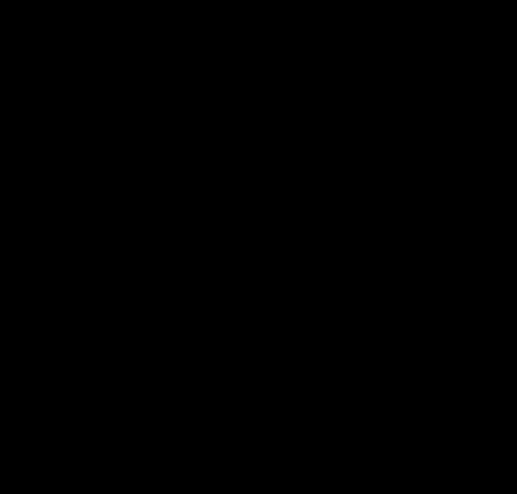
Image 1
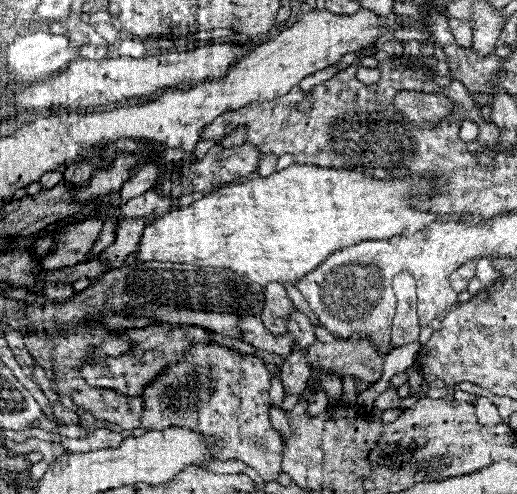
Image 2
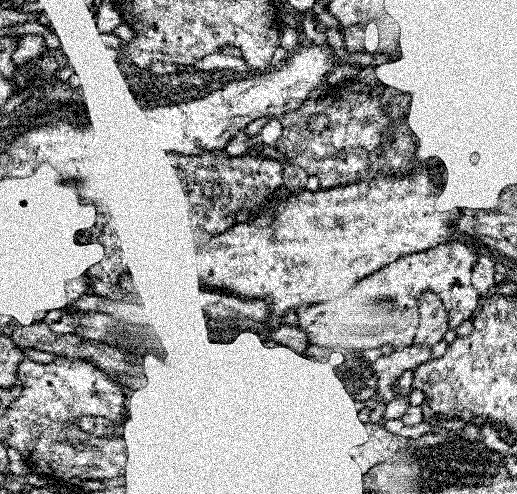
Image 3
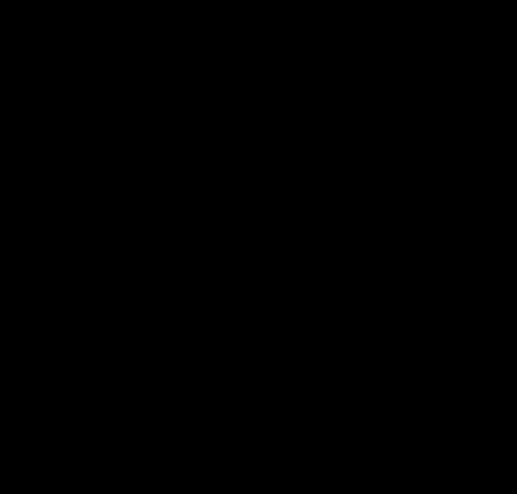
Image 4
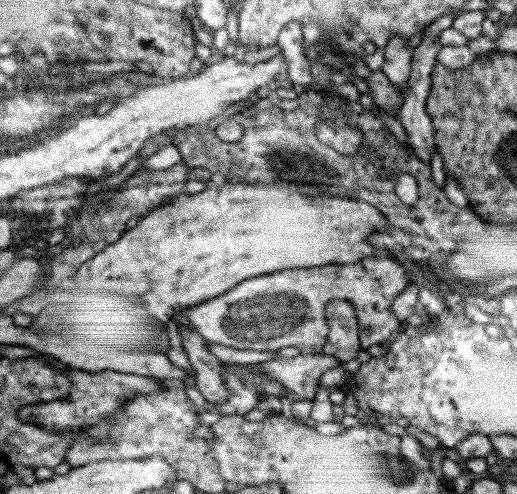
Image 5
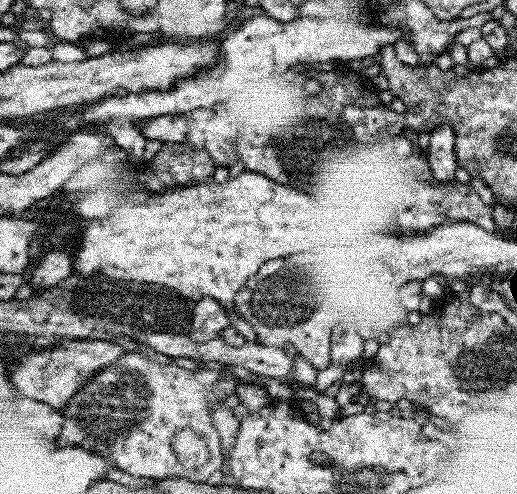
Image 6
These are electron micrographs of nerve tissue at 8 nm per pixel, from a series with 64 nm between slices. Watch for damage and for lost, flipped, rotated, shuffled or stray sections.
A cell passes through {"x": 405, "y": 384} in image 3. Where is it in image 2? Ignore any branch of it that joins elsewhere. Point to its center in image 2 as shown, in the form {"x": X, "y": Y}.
{"x": 389, "y": 399}

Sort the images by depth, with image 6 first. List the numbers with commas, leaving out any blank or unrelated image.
6, 2, 5, 3

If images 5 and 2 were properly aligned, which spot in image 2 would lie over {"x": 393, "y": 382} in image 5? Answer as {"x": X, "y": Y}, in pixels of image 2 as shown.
{"x": 450, "y": 352}

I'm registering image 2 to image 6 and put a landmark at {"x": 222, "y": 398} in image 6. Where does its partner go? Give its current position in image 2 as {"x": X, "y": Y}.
{"x": 290, "y": 397}

